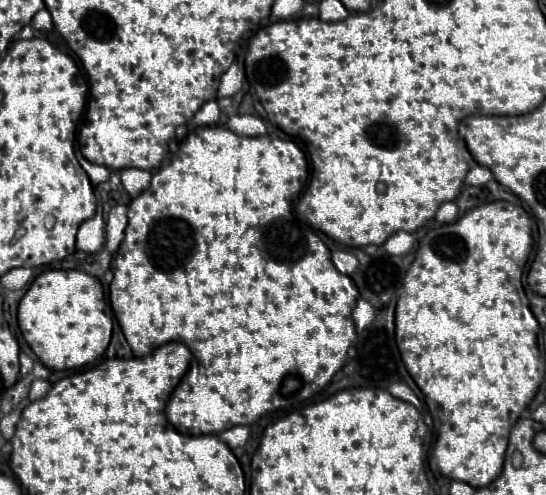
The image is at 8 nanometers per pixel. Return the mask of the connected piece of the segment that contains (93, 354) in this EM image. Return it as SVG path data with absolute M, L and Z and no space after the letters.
M77 269L40 273L18 307L18 325L36 357L55 371L78 369L104 355L111 341L113 318L106 311L104 291L96 277Z

